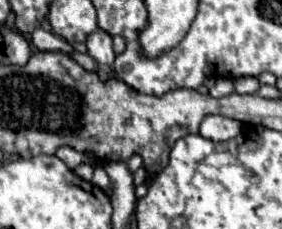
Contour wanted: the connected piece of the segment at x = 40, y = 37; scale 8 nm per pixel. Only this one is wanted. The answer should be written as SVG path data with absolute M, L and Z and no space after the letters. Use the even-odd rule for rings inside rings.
M35 29L33 31L33 39L31 39L33 47L39 49L39 51L61 51L61 53L73 53L75 49L61 37L53 35L51 31L45 31L45 29Z

